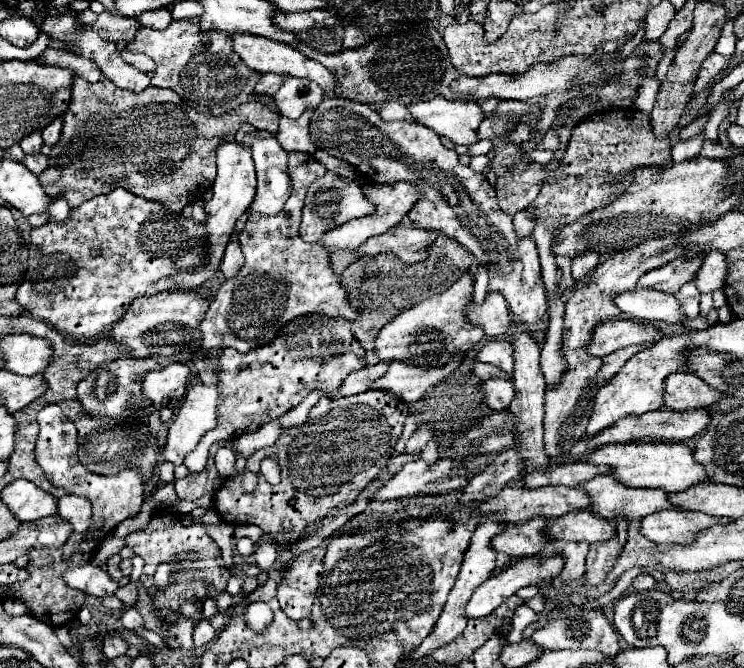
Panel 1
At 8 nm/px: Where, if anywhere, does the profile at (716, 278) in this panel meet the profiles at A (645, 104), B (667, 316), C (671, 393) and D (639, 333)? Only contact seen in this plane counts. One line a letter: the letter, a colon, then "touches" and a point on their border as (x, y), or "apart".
A: apart
B: apart
C: apart
D: apart

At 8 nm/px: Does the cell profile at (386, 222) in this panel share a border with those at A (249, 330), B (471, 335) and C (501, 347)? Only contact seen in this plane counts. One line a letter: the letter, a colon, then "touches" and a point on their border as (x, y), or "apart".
A: touches (324, 247)
B: apart
C: apart

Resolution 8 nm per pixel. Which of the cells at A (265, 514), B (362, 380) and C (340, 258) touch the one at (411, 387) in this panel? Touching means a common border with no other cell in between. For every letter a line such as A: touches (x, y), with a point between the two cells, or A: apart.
A: touches (390, 393)
B: touches (382, 376)
C: apart

